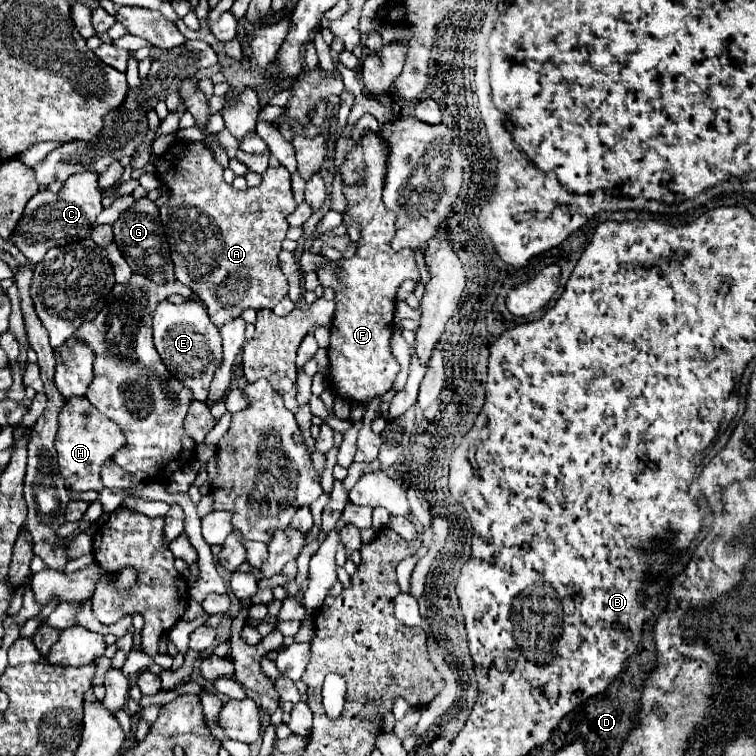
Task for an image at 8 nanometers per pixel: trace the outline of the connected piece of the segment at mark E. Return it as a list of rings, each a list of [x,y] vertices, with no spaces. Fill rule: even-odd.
[[[161,301],[153,311],[153,339],[167,371],[171,371],[175,379],[179,379],[193,391],[195,401],[207,401],[209,383],[215,371],[221,367],[223,351],[219,329],[211,323],[203,303],[185,301],[181,305],[175,305],[169,301]]]

